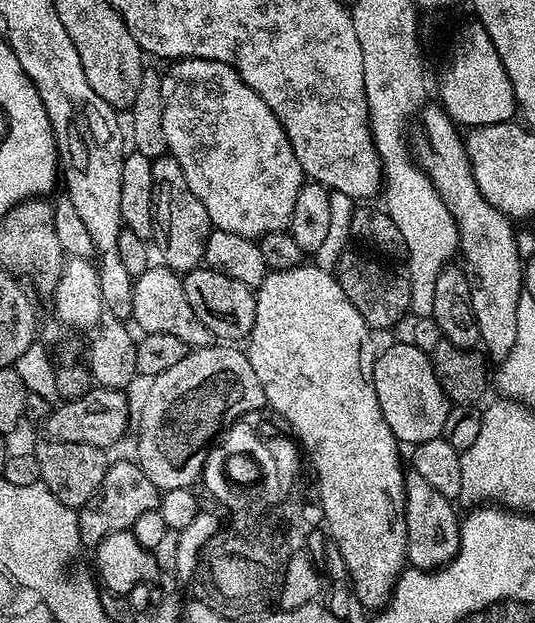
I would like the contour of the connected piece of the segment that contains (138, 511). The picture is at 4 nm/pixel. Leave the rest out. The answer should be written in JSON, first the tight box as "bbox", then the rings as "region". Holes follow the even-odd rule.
{"bbox":[77,460,161,548],"region":[[[122,460],[116,463],[113,461],[107,467],[97,494],[77,511],[83,547],[90,548],[98,545],[114,529],[133,529],[140,515],[161,507],[161,493],[161,489],[156,487],[135,461]],[[126,472],[138,472],[138,476],[142,476],[142,480],[150,484],[150,488],[142,488],[142,484],[138,484],[138,480],[130,480]],[[146,496],[150,496],[150,500],[146,500]],[[142,500],[146,500],[146,504],[142,504]]]}

